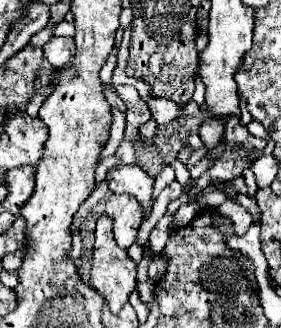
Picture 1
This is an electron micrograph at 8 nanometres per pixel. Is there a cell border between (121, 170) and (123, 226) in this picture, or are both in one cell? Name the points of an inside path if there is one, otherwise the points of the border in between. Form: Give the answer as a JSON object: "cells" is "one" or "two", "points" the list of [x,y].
{"cells":"two","points":[[110,193],[118,195],[125,193],[134,196],[137,200],[139,200],[140,207],[142,209]]}

